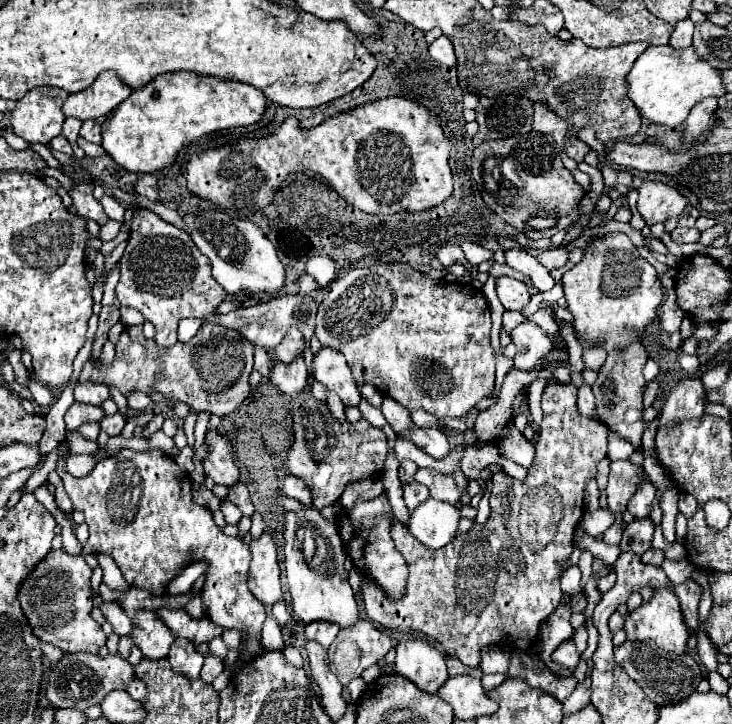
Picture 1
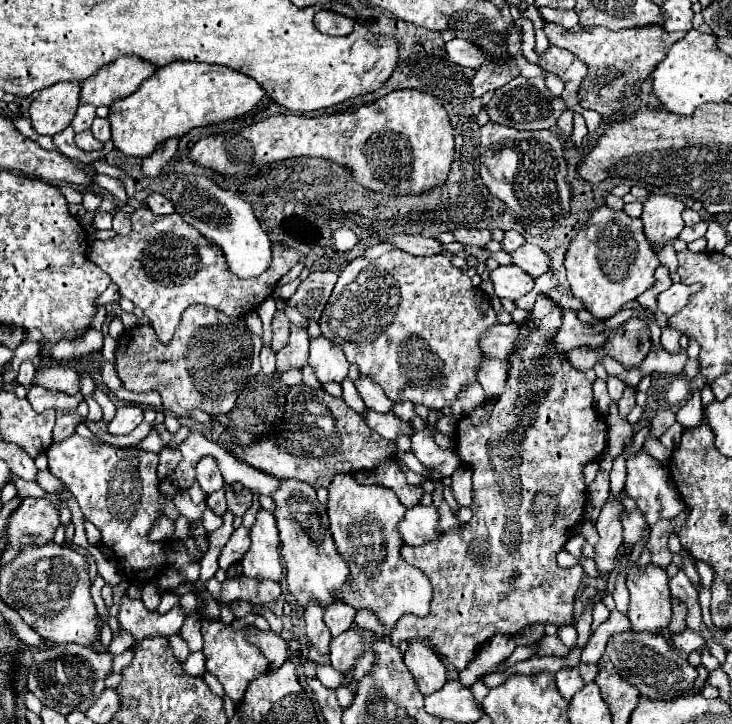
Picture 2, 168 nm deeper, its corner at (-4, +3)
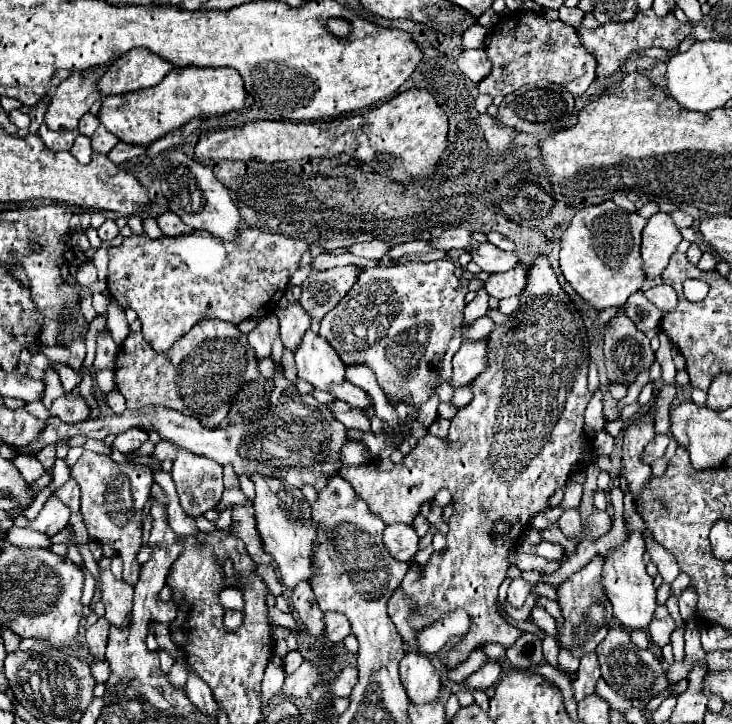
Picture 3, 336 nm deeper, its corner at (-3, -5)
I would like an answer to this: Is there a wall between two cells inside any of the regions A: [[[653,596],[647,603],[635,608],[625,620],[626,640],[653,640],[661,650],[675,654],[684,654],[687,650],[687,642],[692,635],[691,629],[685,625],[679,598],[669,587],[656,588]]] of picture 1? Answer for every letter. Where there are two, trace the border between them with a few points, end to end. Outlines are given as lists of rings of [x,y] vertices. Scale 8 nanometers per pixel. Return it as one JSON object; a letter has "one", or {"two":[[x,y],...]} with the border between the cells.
{"A":"one"}

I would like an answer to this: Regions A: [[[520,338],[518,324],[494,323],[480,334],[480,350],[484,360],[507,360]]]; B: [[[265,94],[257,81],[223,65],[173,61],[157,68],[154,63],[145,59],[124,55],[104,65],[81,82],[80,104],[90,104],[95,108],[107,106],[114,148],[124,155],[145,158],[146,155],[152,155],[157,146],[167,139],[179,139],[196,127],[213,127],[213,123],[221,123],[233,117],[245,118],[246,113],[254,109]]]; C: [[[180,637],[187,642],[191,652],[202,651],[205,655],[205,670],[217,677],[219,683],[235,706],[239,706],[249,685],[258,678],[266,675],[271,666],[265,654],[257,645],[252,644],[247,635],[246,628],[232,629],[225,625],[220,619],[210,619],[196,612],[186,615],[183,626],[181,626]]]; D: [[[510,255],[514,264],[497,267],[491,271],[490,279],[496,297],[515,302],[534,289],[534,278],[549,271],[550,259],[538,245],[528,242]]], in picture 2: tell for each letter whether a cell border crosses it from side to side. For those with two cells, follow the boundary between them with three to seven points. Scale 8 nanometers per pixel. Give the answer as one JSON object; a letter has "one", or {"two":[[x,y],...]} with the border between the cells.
{"A":"one","B":{"two":[[158,68],[135,90],[117,98],[108,107]]},"C":{"two":[[201,617],[199,620],[203,639],[202,650]]},"D":{"two":[[514,264],[524,271],[534,277]]}}

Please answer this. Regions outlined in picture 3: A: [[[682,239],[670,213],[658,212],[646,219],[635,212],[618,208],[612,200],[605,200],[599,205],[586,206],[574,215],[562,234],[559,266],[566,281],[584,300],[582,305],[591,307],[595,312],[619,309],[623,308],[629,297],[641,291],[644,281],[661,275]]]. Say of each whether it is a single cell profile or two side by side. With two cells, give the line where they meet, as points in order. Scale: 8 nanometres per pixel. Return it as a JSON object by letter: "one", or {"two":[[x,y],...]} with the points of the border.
{"A":{"two":[[647,219],[640,235],[640,254],[646,279]]}}

